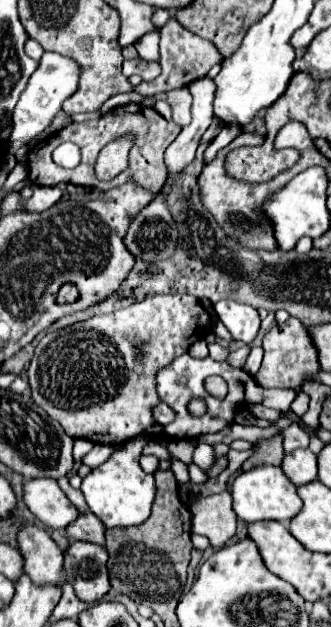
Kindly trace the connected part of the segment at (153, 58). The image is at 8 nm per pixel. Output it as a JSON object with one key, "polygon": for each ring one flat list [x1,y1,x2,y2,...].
{"polygon":[[152,32,152,34,142,36,142,40,138,40,134,44,142,60,146,60,146,62,158,62,158,58,160,58,160,54,158,54,158,40,160,40,158,32]]}

